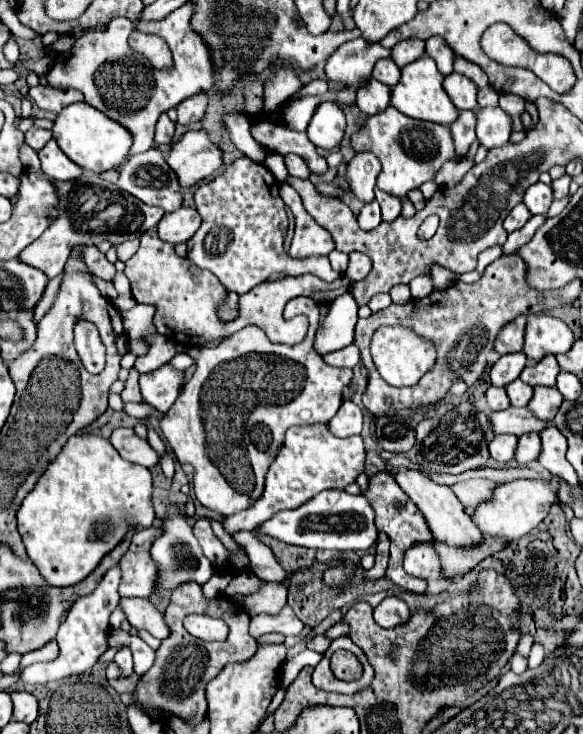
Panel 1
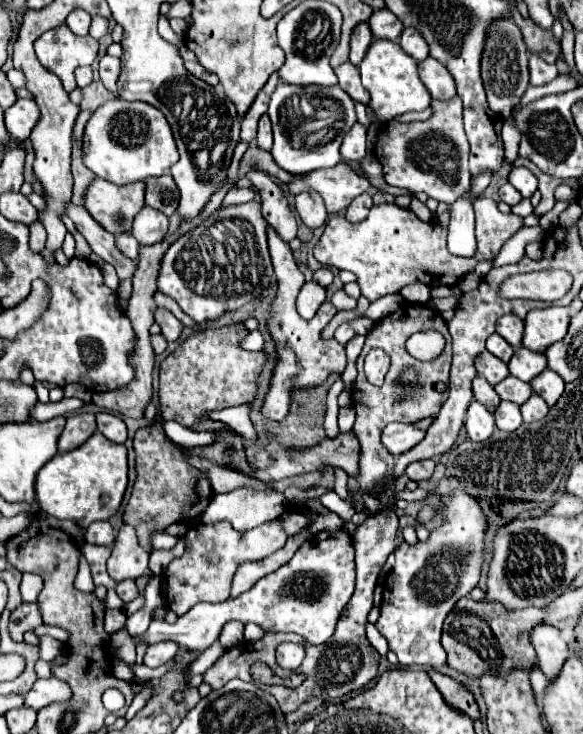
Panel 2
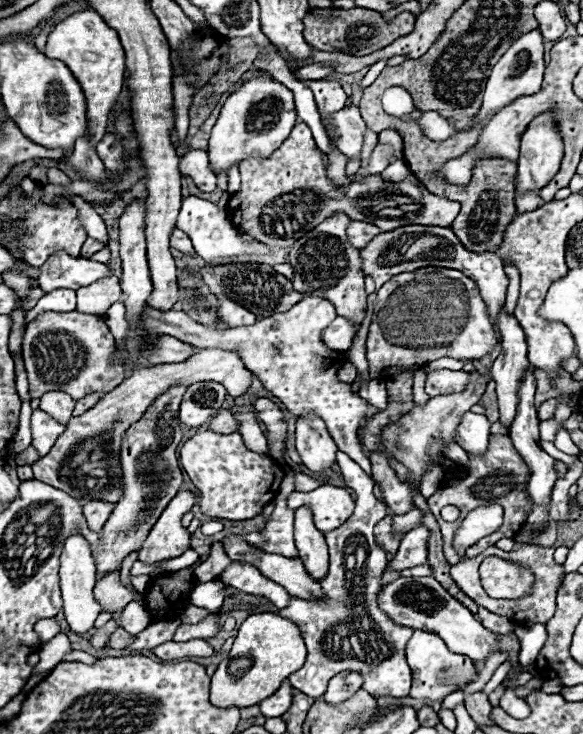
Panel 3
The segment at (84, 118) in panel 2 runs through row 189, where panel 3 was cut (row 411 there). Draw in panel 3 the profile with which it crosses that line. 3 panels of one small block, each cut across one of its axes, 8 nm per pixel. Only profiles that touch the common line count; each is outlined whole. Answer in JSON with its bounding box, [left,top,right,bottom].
[74,394,102,414]

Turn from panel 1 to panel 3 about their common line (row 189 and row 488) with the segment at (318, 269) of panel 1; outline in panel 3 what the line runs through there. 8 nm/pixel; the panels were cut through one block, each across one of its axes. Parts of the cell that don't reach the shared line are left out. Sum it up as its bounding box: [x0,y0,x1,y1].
[180,430,284,518]

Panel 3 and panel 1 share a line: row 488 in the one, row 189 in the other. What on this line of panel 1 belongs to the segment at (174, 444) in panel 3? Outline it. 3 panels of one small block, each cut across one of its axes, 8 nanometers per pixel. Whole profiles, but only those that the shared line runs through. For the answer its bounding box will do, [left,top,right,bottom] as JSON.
[118,148,182,212]

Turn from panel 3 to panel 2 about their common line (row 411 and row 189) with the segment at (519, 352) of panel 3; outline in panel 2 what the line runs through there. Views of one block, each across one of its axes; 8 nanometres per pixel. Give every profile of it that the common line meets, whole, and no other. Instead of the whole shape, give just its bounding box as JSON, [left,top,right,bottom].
[500,182,522,206]

